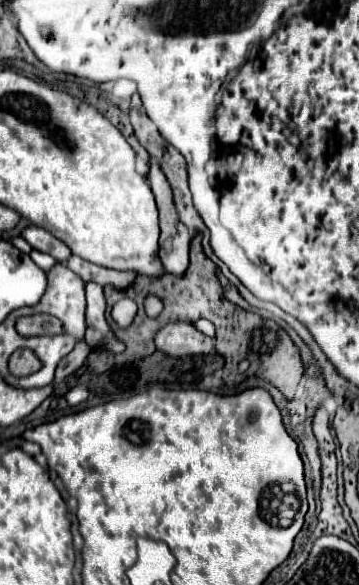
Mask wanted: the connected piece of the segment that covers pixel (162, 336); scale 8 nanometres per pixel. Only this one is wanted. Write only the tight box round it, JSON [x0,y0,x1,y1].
[156,323,212,357]

